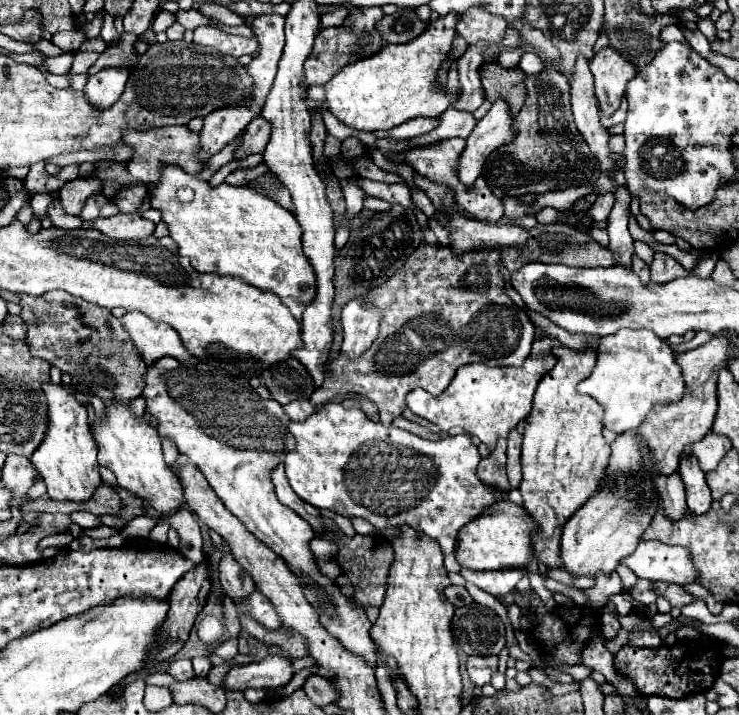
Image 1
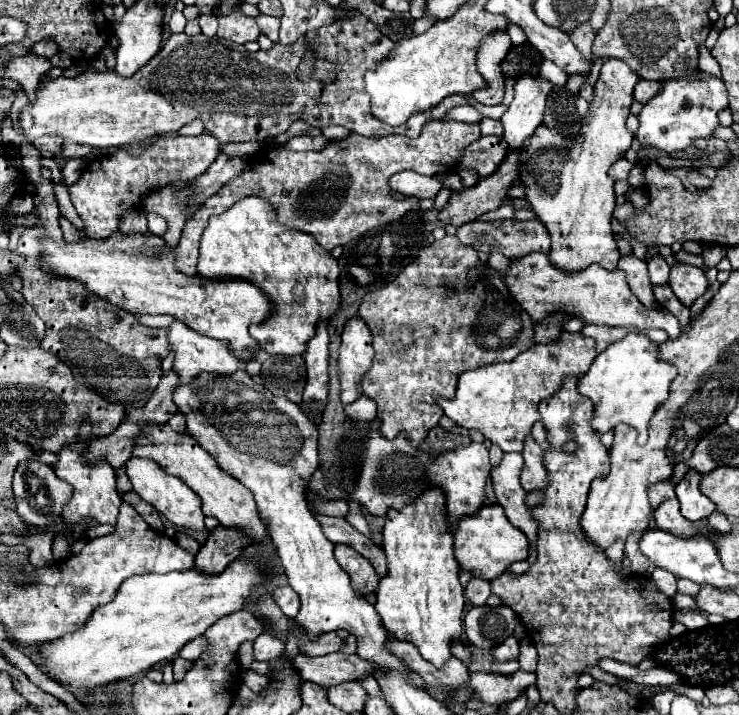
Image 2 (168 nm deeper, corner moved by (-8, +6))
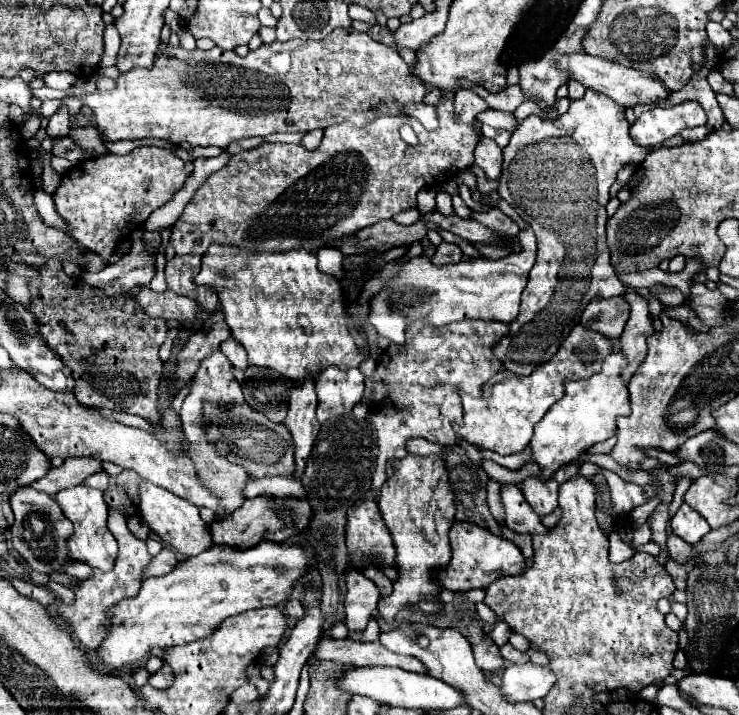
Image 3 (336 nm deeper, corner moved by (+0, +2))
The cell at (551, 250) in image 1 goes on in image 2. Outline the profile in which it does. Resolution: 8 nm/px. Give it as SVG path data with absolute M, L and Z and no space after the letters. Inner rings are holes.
M500 219L500 221L470 221L462 227L458 227L458 239L464 245L474 247L482 253L502 253L508 259L522 257L528 253L548 253L550 251L550 235L546 227L540 223L540 219L530 221L516 221L516 219Z

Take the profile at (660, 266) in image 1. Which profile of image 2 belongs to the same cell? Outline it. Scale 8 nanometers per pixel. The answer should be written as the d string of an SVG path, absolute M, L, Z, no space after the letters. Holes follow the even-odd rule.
M678 265L670 271L670 287L686 307L692 307L708 291L708 279L700 267Z

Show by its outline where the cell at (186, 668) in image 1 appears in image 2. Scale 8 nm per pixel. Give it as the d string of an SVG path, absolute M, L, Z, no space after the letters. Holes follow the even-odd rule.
M176 657L174 659L174 681L182 681L186 671L192 667L192 661L186 661L182 657Z

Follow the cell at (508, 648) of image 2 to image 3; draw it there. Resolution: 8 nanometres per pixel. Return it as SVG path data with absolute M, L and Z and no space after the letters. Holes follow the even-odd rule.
M506 643L506 645L500 647L500 655L502 655L508 663L526 663L526 661L528 661L528 655L522 653L522 651L516 651L510 643Z

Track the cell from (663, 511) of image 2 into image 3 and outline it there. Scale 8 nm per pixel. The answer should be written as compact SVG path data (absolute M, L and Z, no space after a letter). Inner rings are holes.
M674 533L668 535L666 547L668 547L668 551L670 551L670 557L672 557L674 561L678 561L678 563L682 563L682 561L686 561L686 559L690 557L690 545L688 545L686 541L682 541L682 539L680 539L678 535L674 535Z

